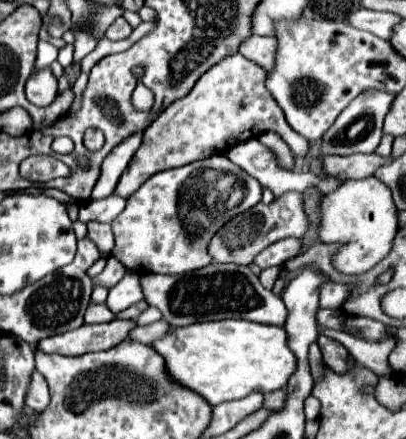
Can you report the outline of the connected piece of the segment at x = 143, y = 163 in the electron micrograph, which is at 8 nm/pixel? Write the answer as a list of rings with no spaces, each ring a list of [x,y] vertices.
[[[235,53],[211,67],[201,75],[189,95],[173,101],[169,109],[163,109],[161,115],[145,129],[143,143],[121,175],[115,195],[131,197],[157,171],[181,167],[215,153],[225,153],[237,145],[237,141],[253,139],[265,131],[275,131],[297,157],[305,159],[309,153],[309,141],[289,127],[281,107],[265,87],[265,79],[267,71],[245,59],[241,53]]]

